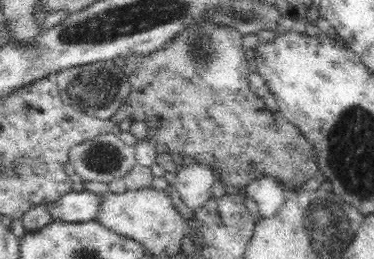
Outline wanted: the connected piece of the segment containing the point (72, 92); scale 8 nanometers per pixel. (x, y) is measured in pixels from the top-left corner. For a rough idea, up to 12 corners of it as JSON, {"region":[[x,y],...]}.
{"region":[[111,60],[59,70],[64,104],[109,119],[129,95]]}

